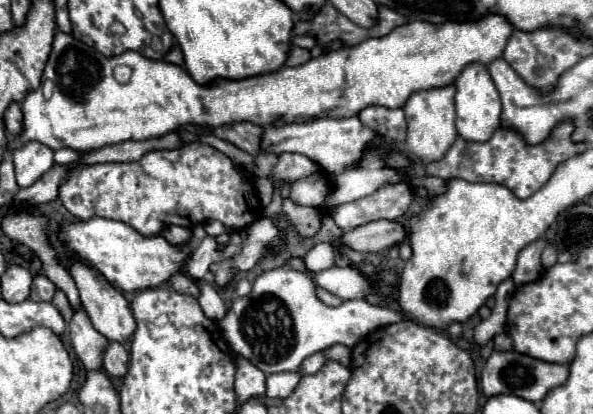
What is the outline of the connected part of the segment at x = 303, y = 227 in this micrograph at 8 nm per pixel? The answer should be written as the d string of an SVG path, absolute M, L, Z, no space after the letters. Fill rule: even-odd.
M283 199L283 215L287 223L301 235L301 237L315 237L321 229L325 211L317 207L303 207L293 203L291 199Z

